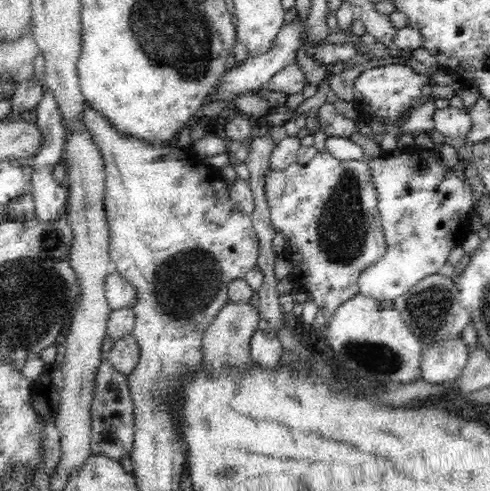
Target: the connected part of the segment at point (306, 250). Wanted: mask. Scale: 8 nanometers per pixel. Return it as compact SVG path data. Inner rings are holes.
M324 149L305 165L296 162L284 170L266 169L265 195L270 205L273 230L284 234L283 257L292 265L289 278L295 286L300 286L302 292L310 294L318 306L318 313L311 325L322 330L336 308L360 293L357 281L362 272L373 266L386 252L386 237L377 207L371 168L361 160L338 160Z

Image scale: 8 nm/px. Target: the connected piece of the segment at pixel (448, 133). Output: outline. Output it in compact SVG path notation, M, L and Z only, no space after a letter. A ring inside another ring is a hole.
M450 106L438 109L434 112L432 120L434 128L441 132L448 142L454 142L454 144L465 141L472 130L472 119L465 109Z

